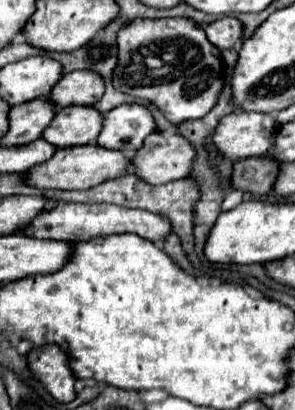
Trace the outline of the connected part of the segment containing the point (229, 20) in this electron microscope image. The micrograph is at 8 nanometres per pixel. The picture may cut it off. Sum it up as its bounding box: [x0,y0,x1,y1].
[205,17,243,49]

